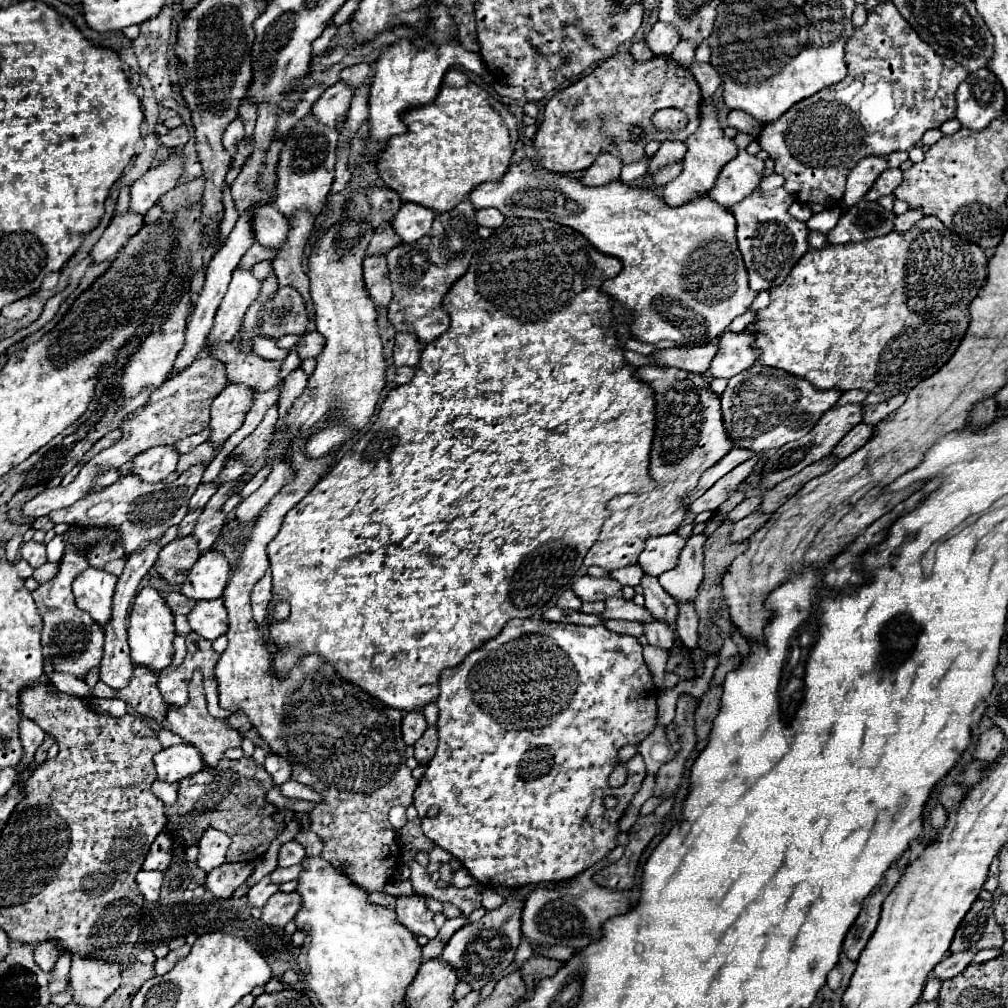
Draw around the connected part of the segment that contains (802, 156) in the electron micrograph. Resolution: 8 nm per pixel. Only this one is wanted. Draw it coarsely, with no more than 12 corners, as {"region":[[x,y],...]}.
{"region":[[891,1],[843,81],[757,137],[783,187],[837,205],[861,159],[953,119],[967,71]]}

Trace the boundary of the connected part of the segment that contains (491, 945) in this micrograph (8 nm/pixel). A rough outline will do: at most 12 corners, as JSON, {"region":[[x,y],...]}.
{"region":[[519,889],[463,925],[439,961],[479,991],[503,977],[521,939]]}

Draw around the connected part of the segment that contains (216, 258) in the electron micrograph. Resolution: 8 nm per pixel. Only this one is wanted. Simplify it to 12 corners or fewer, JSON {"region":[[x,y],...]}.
{"region":[[255,201],[207,267],[175,371],[197,359],[231,273],[253,245]]}

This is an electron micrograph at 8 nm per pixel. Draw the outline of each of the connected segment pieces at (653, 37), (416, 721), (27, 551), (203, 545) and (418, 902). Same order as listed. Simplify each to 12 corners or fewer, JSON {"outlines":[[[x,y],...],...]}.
{"outlines":[[[657,21],[645,37],[653,57],[669,57],[679,43],[671,25]],[[423,713],[403,715],[403,739],[415,745],[425,733]],[[23,543],[19,553],[33,569],[47,561],[45,545]],[[231,483],[219,487],[203,507],[193,533],[201,553],[223,529],[221,507]],[[419,895],[397,897],[397,921],[413,935],[437,937]]]}

